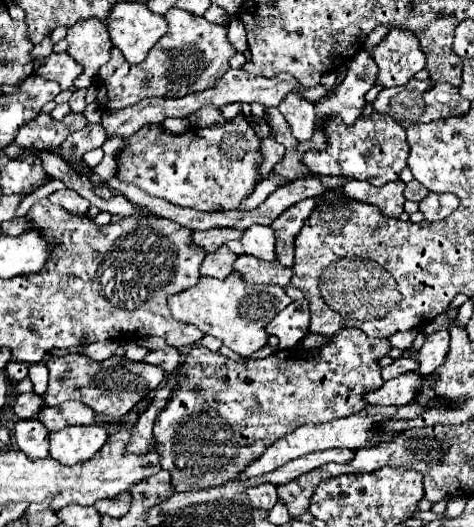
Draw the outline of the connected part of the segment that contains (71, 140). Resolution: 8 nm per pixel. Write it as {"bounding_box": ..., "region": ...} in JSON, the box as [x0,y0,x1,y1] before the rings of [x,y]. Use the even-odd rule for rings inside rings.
{"bounding_box":[61,123,107,157],"region":[[[101,123],[85,125],[83,129],[67,137],[67,141],[61,145],[61,153],[71,155],[71,157],[83,157],[83,153],[101,147],[105,141],[107,141],[107,133]]]}

